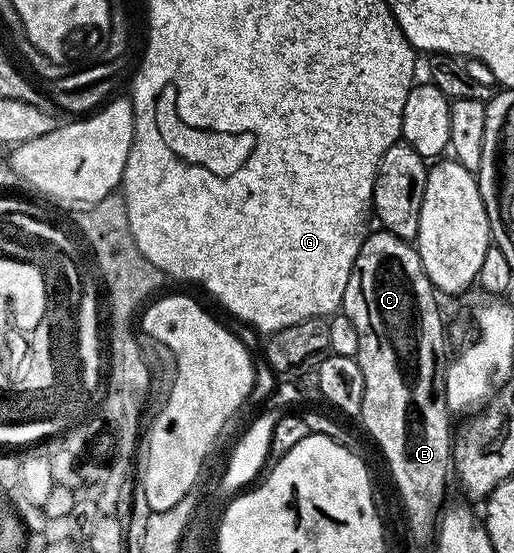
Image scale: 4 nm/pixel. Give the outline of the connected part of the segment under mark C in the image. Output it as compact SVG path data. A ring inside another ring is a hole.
M383 228L378 231L368 233L363 239L345 286L341 312L357 327L356 360L365 381L359 422L381 448L386 464L390 460L403 460L403 430L411 426L411 408L419 398L419 378L406 365L421 360L421 338L415 338L412 329L419 326L419 292L415 292L415 280L411 280L407 272L415 272L423 263L418 249L410 241L397 238Z

